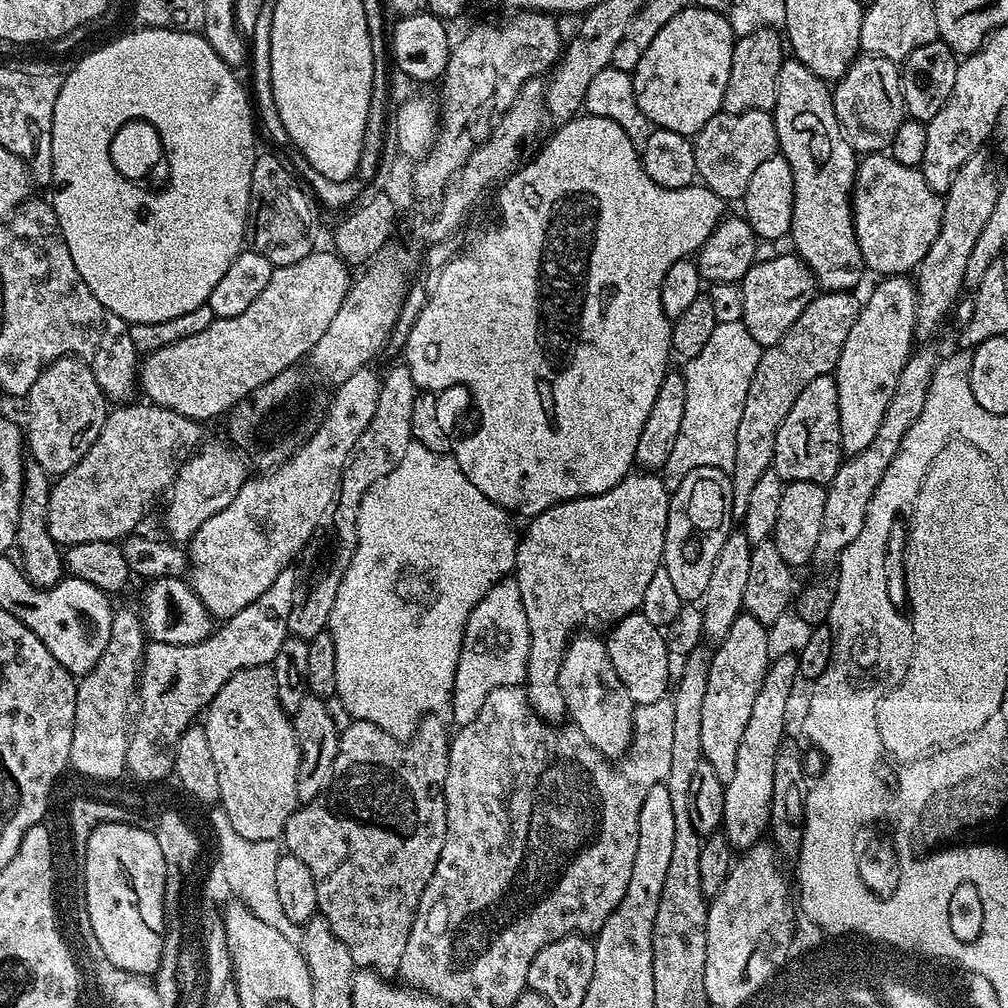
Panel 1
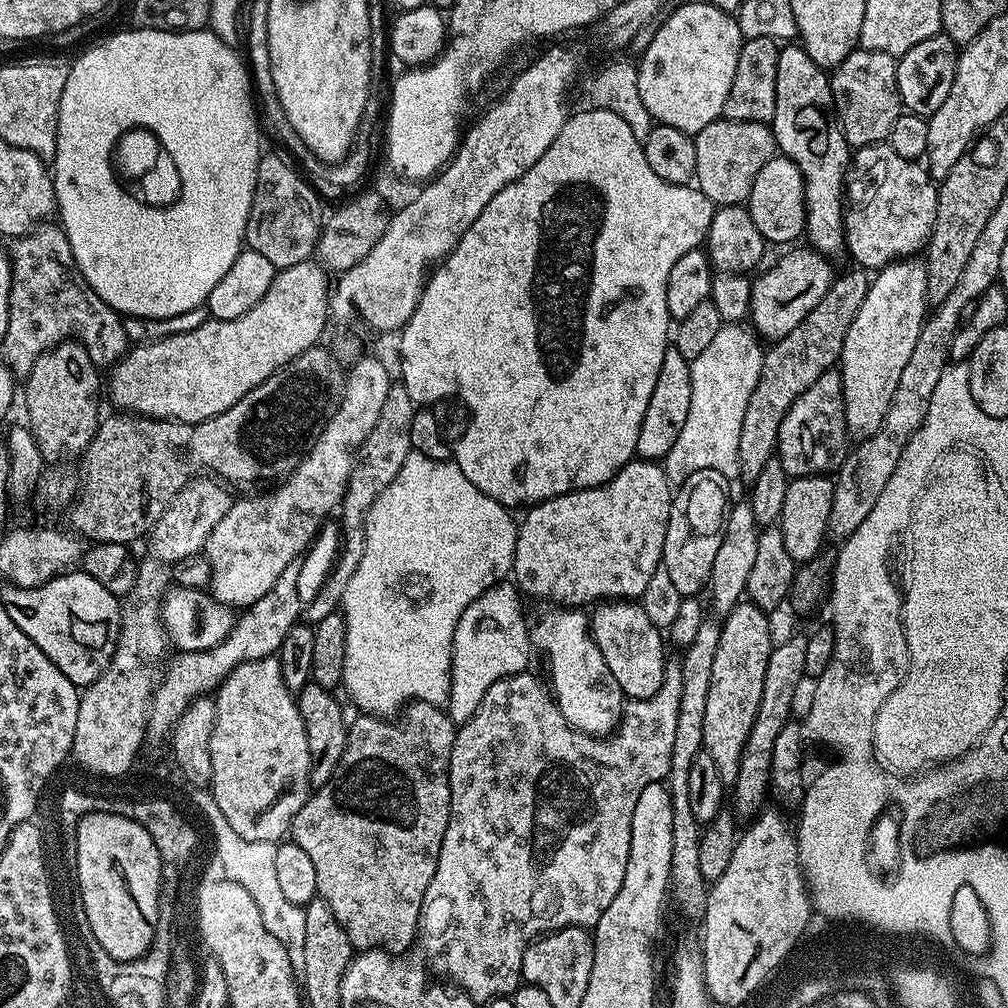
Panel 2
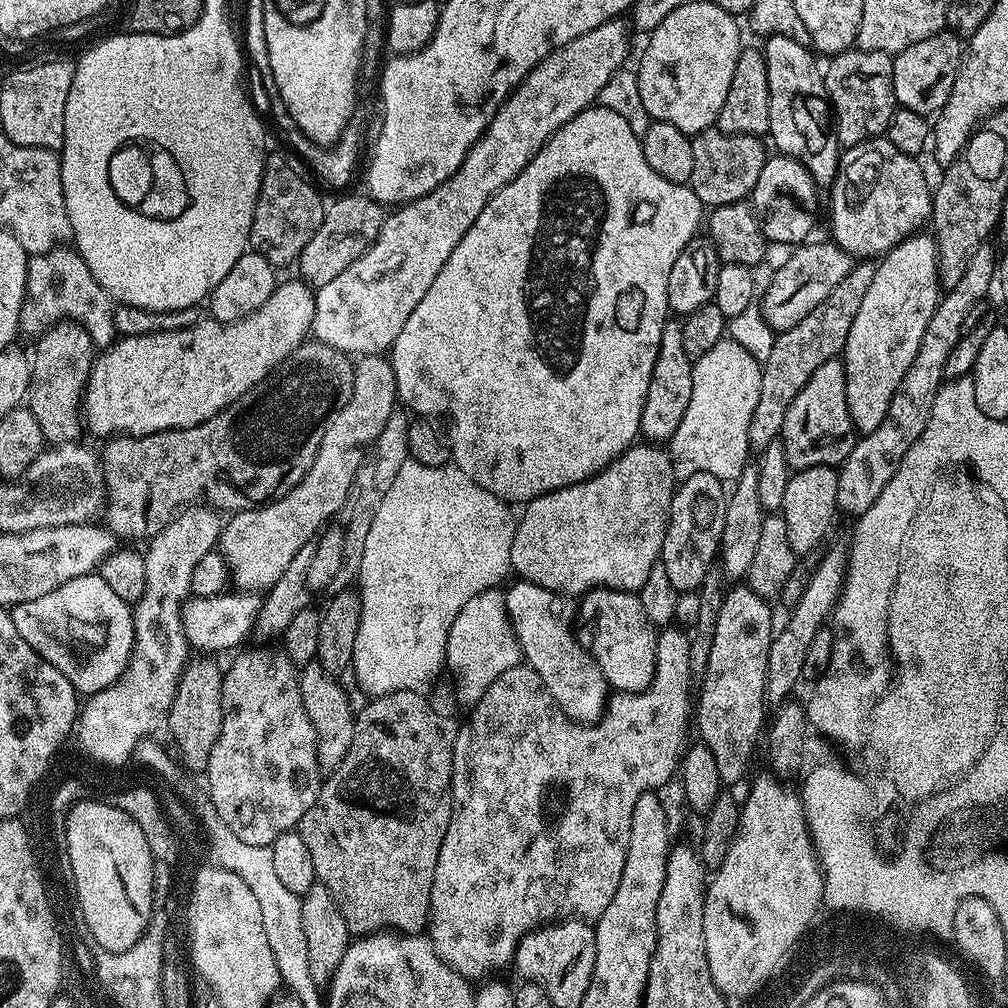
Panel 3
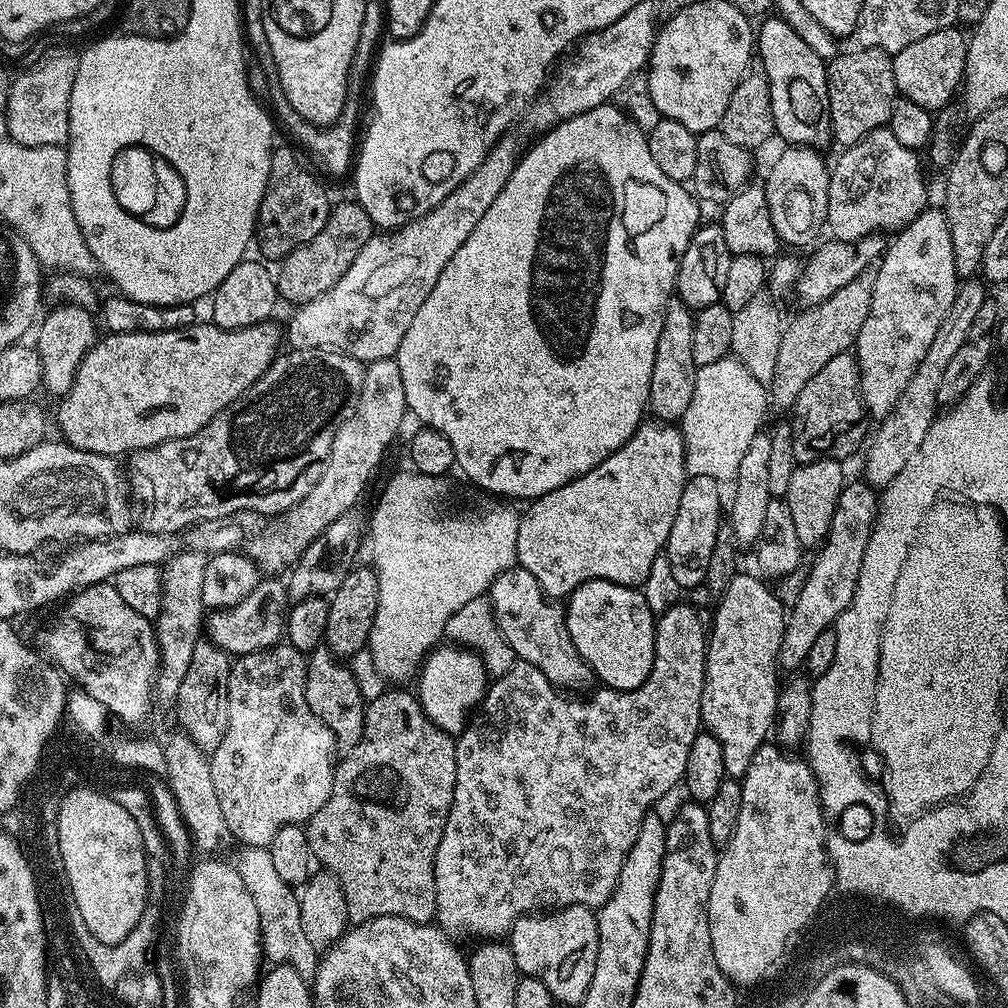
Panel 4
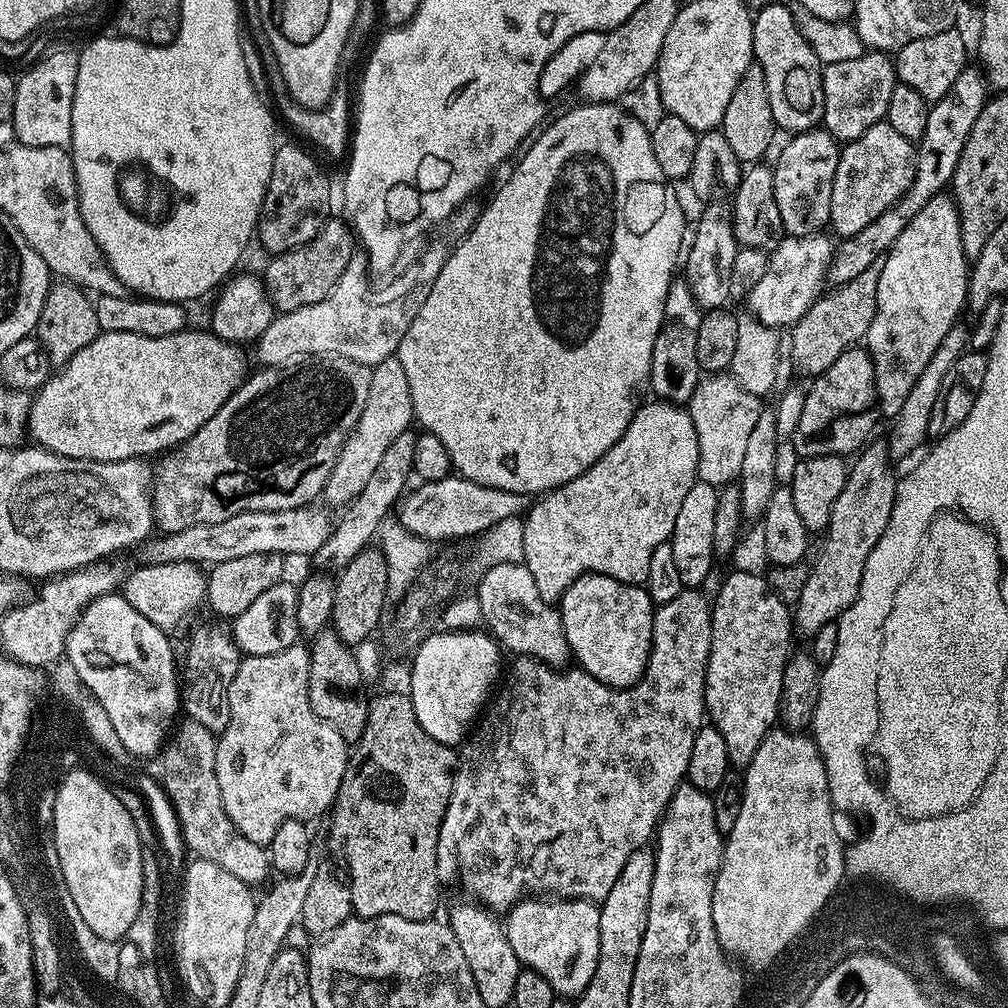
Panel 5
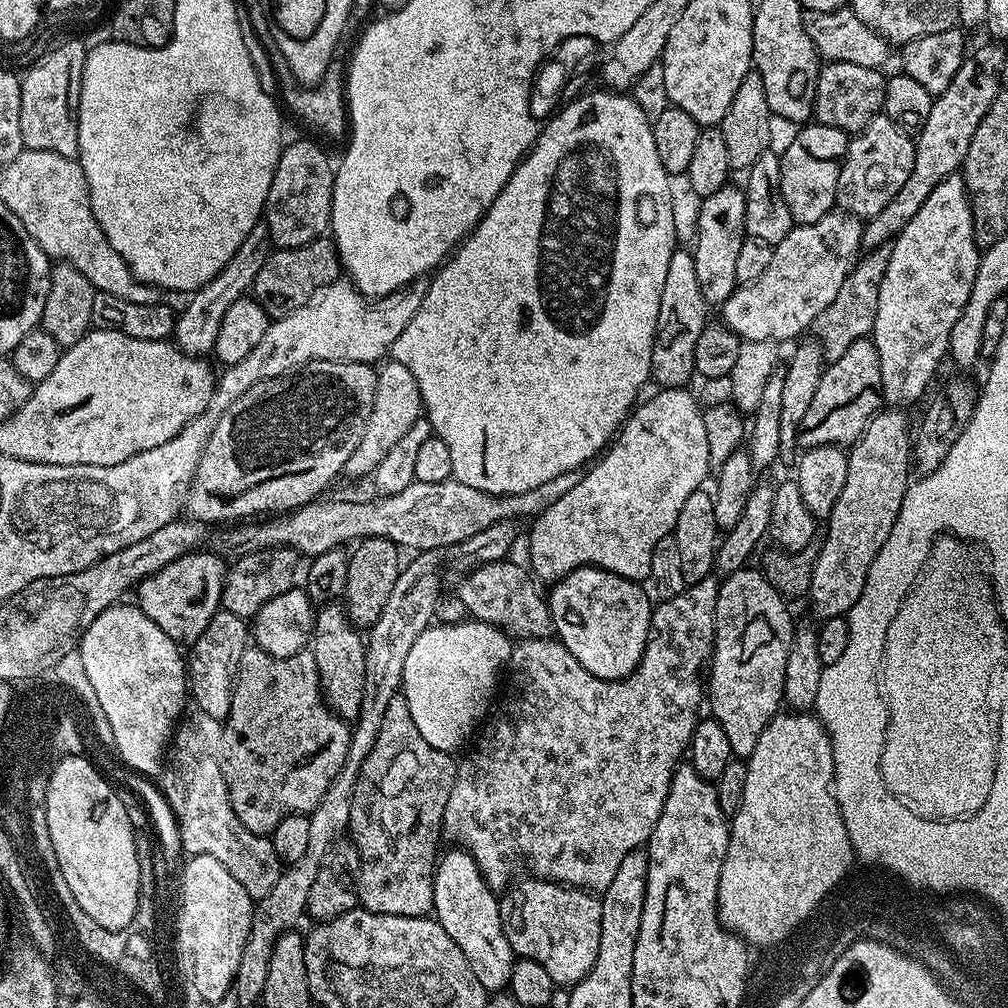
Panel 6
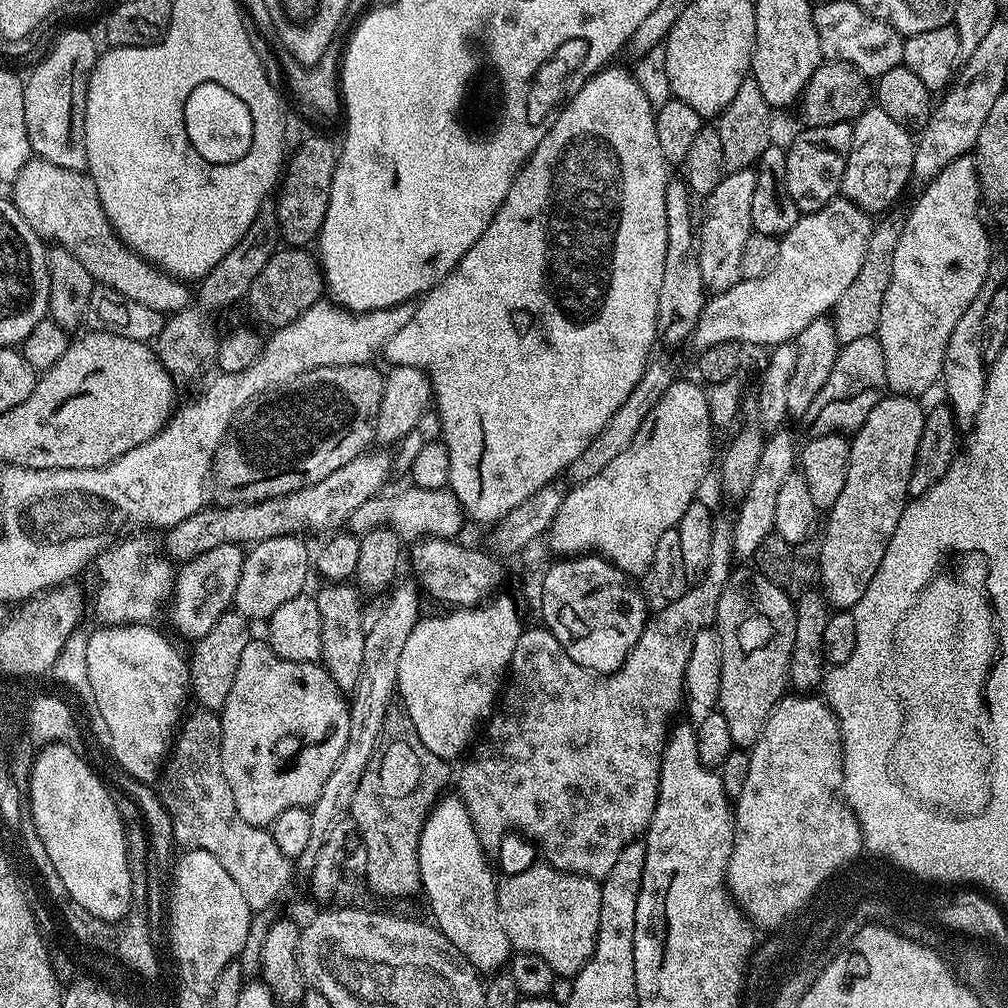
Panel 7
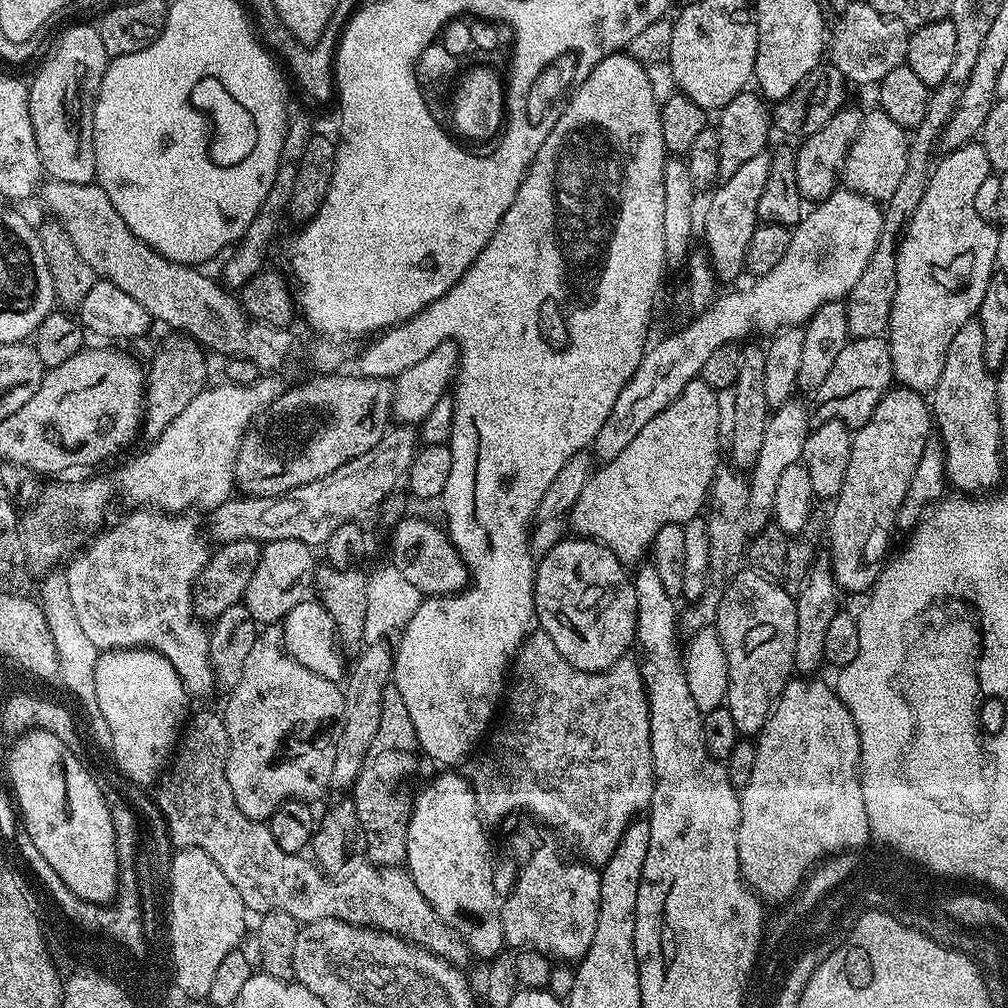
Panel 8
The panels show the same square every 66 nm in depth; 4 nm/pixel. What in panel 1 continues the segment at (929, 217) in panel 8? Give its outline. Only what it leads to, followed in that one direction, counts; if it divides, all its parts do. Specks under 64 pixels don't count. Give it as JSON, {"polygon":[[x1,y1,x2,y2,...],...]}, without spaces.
{"polygon":[[907,275,886,276,881,284,861,303,860,313,850,326,850,334,846,334,846,346,842,346,842,354,836,363,836,385,838,386,838,426,840,427,840,451,845,457,858,454,874,442,874,434,878,434,878,426,882,426,882,418,886,414,886,406,890,406,890,398,894,398,894,386,898,386,898,374,902,374,902,366,906,366,908,357,914,351,914,329,916,326,916,286]]}

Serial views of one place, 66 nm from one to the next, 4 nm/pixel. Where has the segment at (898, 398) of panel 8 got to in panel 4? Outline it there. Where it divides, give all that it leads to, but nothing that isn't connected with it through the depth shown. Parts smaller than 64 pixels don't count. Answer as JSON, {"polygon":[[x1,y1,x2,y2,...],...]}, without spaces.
{"polygon":[[867,482,859,483,845,483,838,498,838,506,834,510,834,518,830,522,828,537,819,545,815,553,816,561,808,568,806,586,802,586,798,602,794,602,794,606,787,609,778,661,783,671,785,668,785,673,795,673,803,665,806,654,810,654,810,646,817,640,818,634,833,627,854,598,854,590,858,586,858,570,862,570,862,554,866,554,866,542,870,542,878,511,877,489]]}

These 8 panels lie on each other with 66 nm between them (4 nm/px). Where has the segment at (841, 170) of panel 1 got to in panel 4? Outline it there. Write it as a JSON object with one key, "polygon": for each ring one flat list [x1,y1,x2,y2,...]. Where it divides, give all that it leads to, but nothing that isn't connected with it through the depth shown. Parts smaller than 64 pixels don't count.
{"polygon":[[769,15,759,24,754,36,754,48,770,82,775,135,788,140,784,142,792,146,824,150,832,140,826,61,818,58,818,54,814,54,814,50,798,38,798,30,794,30,794,26,790,26,780,15]]}

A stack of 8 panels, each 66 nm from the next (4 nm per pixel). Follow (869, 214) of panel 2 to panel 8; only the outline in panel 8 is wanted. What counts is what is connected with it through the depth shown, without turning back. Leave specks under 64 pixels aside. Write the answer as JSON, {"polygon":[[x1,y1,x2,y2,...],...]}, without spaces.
{"polygon":[[879,110,864,112,864,121,848,151,842,173,843,183,851,192,857,192,877,202,886,202,898,187,908,165,909,133,890,114]]}

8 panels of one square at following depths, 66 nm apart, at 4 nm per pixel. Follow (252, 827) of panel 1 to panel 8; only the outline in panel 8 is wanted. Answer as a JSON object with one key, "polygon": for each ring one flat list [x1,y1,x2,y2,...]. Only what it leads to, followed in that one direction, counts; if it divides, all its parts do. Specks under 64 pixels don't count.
{"polygon":[[265,624,265,625,263,625,263,627,261,627,261,628,260,628,260,629,259,629,259,632,258,632,258,635,257,635,257,637,256,637,256,641,255,641,255,642,254,642,254,646,253,646,253,647,252,647,252,649,250,649,250,654,249,654,249,655,248,655,248,656,247,656,247,657,246,657,246,662,245,662,245,663,244,663,244,665,243,665,243,666,242,666,242,678,238,678,238,682,237,682,237,683,236,683,236,684,235,684,235,685,234,685,234,686,233,686,233,687,232,687,232,688,231,688,231,689,230,689,230,691,229,691,229,692,228,692,228,693,227,693,227,696,228,696,228,701,226,701,226,702,225,702,225,704,224,704,224,708,223,708,223,707,222,707,222,715,223,715,223,717,224,717,224,721,225,721,225,722,226,722,226,734,227,734,227,735,228,735,228,757,227,757,227,758,226,758,226,782,230,782,230,790,231,790,231,791,232,791,232,793,233,793,233,794,234,794,234,802,238,802,238,810,242,810,242,814,246,814,246,818,250,818,250,819,251,819,251,820,258,820,258,821,261,821,261,822,267,822,267,821,269,821,269,820,271,820,271,819,272,819,272,815,273,815,273,814,274,814,274,810,278,810,278,806,282,806,282,805,283,805,283,804,284,804,284,803,286,803,286,802,287,802,287,801,288,801,288,800,303,800,303,801,305,801,305,802,316,802,316,799,318,799,318,798,319,798,319,796,320,796,320,795,322,795,322,794,323,794,323,792,324,792,324,791,326,791,326,790,327,790,327,791,329,791,329,788,330,788,330,785,331,785,331,783,332,783,332,775,333,775,333,774,334,774,334,754,338,754,338,742,339,742,339,741,340,741,340,739,341,739,341,738,342,738,342,730,343,730,343,729,344,729,344,688,343,688,343,687,341,687,341,685,340,685,340,684,339,684,339,683,337,683,337,681,334,681,334,680,327,680,327,679,326,679,326,678,322,678,322,674,314,674,314,670,306,670,306,666,302,666,302,662,298,662,298,661,297,661,297,660,296,660,296,659,295,659,295,658,293,658,293,656,292,656,292,655,291,655,291,654,289,654,289,652,288,652,288,651,286,651,286,650,285,650,285,649,284,649,284,630,283,630,283,627,281,627,281,625,280,625,280,624]]}

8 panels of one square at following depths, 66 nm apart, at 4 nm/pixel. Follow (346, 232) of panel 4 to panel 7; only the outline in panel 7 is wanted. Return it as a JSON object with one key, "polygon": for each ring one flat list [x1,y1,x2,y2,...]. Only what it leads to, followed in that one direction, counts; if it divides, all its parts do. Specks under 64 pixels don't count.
{"polygon":[[282,248,276,251,266,266,262,268,260,274,256,276,252,282,246,297,247,304,249,303,253,312,270,328,277,328,282,325,288,325,294,318,301,315,312,304,317,303,324,294,323,287,323,273,317,266,315,257,307,253,308,250,304,248]]}

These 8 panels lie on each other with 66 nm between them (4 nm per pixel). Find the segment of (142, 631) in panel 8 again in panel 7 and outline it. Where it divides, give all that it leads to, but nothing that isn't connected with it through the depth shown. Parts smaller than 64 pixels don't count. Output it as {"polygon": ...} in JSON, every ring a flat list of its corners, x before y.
{"polygon":[[125,535,96,557,96,593,92,596,92,612,96,615,97,625,146,624,155,621,160,607,171,601,177,569,167,555,152,556,156,552,156,540,152,536,155,535]]}

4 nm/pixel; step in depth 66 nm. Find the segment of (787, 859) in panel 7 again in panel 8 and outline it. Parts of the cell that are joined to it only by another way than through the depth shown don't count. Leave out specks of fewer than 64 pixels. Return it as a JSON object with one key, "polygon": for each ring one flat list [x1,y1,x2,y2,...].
{"polygon":[[793,678,782,690,772,712,760,731,756,745,756,761,754,762,754,774,750,774,750,782,740,792,740,821,738,822,738,862,740,872,744,875,744,883,760,897,761,901,769,905,779,905,782,901,789,901,800,889,805,876,828,857,836,855,839,851,850,852,863,849,864,836,866,837,866,821,864,819,864,803,862,802,862,786,859,784,860,761,858,759,858,726,846,710,846,706,840,701,840,696,831,683,823,684,816,678]]}

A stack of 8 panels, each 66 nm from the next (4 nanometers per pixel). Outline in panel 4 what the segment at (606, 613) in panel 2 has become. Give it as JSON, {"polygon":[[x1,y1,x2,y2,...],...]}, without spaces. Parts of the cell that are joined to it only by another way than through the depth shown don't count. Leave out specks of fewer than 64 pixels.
{"polygon":[[587,580,579,584,567,600,564,624,574,642,574,650,582,654,591,675,595,679,597,676,603,687,617,688,619,692,629,692,644,685,654,666,657,617,650,610,650,606,646,606,643,591,640,588,627,588,609,580]]}

